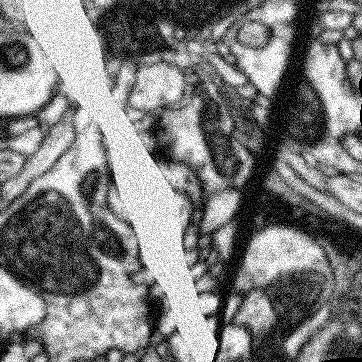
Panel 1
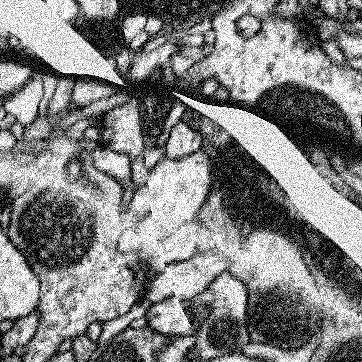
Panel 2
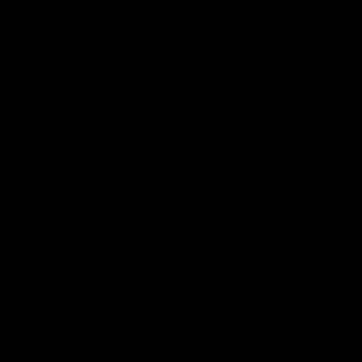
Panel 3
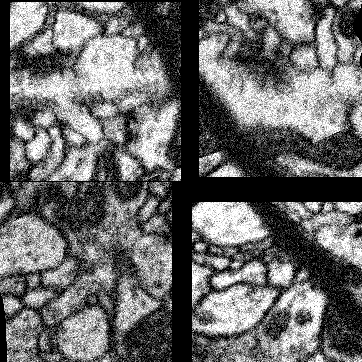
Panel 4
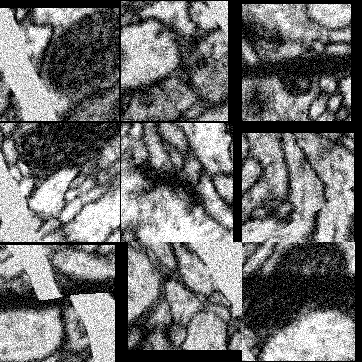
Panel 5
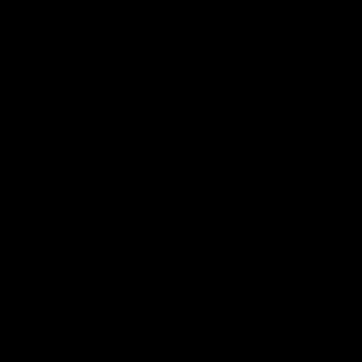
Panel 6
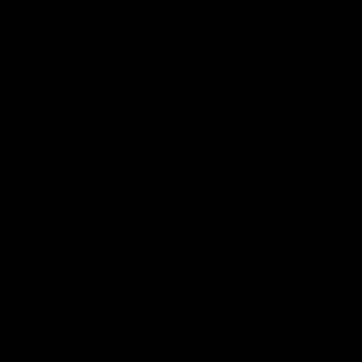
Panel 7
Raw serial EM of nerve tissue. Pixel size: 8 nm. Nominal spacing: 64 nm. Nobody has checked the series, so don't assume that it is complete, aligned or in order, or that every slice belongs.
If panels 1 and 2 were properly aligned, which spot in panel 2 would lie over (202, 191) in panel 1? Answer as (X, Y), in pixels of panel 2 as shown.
(135, 180)

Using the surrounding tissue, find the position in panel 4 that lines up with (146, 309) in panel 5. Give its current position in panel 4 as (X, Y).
(26, 34)

